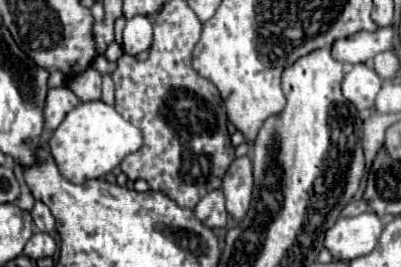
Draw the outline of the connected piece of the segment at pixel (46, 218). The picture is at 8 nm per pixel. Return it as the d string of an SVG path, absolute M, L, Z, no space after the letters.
M36 200L34 208L32 208L32 220L34 220L34 224L38 226L40 232L50 234L50 232L54 232L54 228L56 228L56 220L54 220L54 216L50 214L48 206L46 206L44 202L40 202L40 200Z

